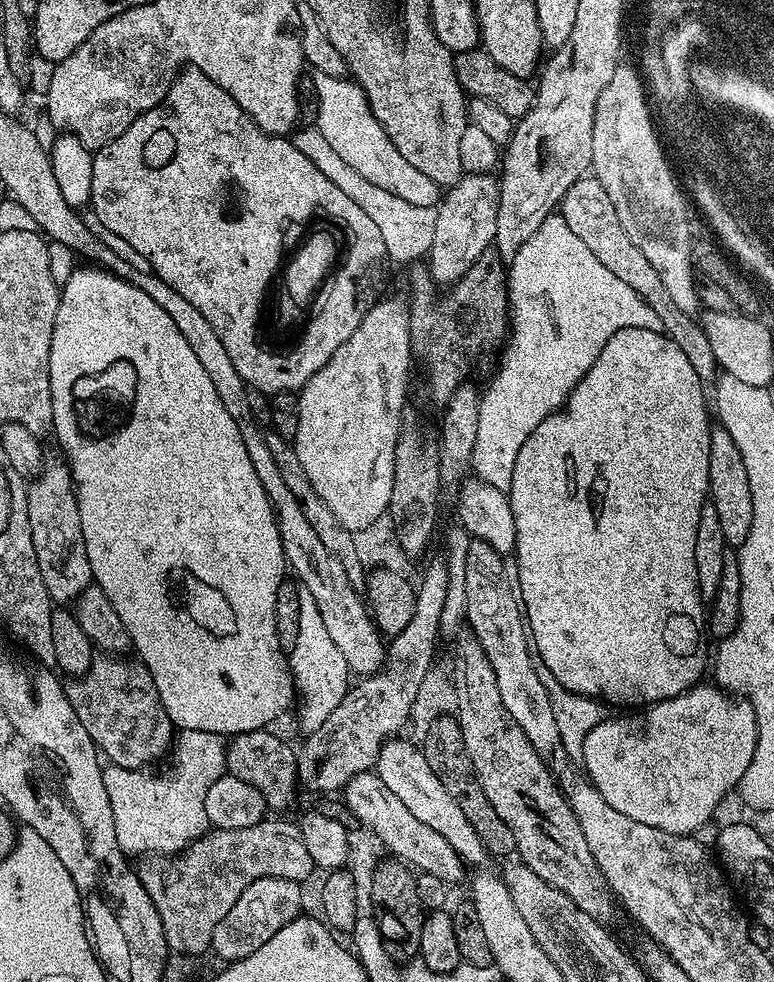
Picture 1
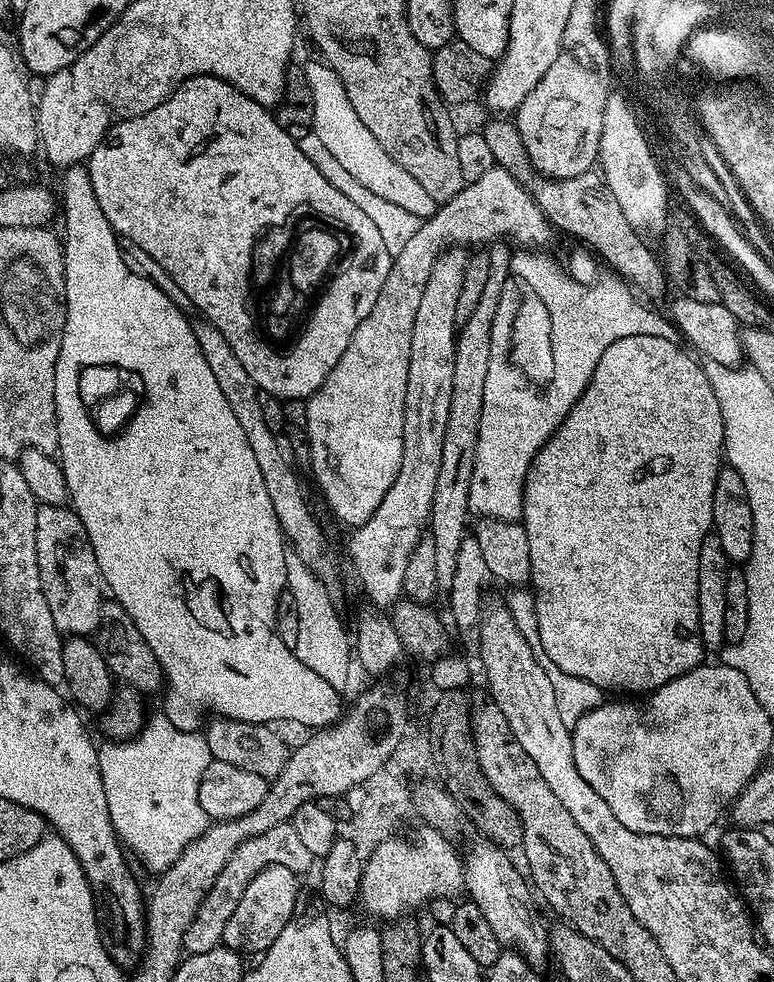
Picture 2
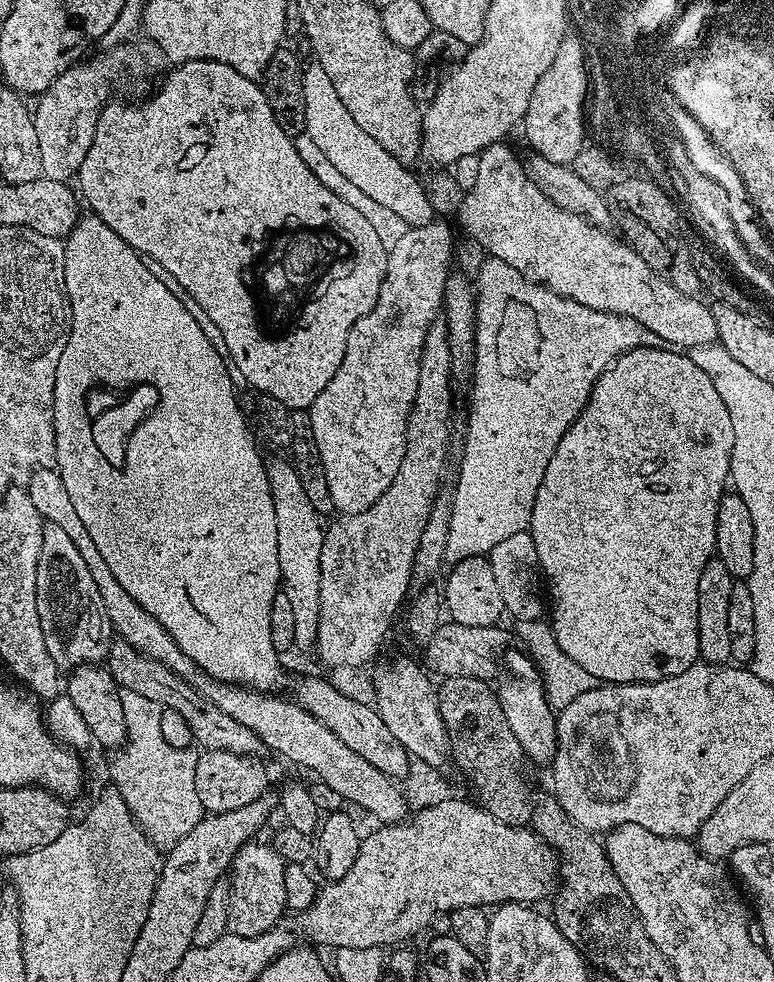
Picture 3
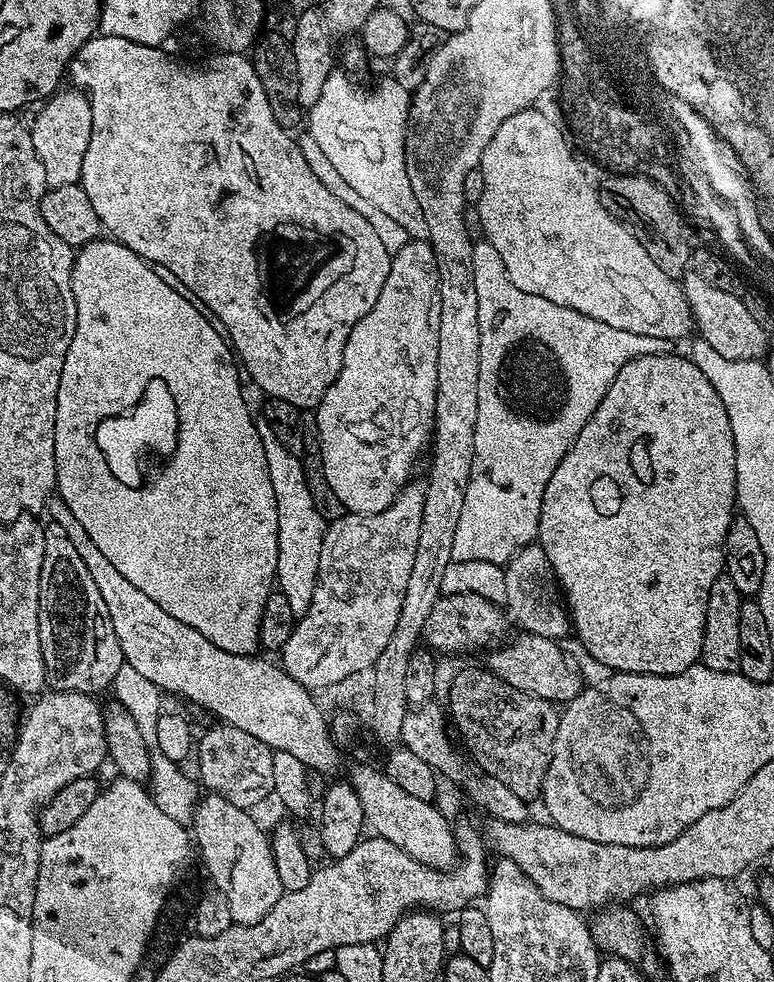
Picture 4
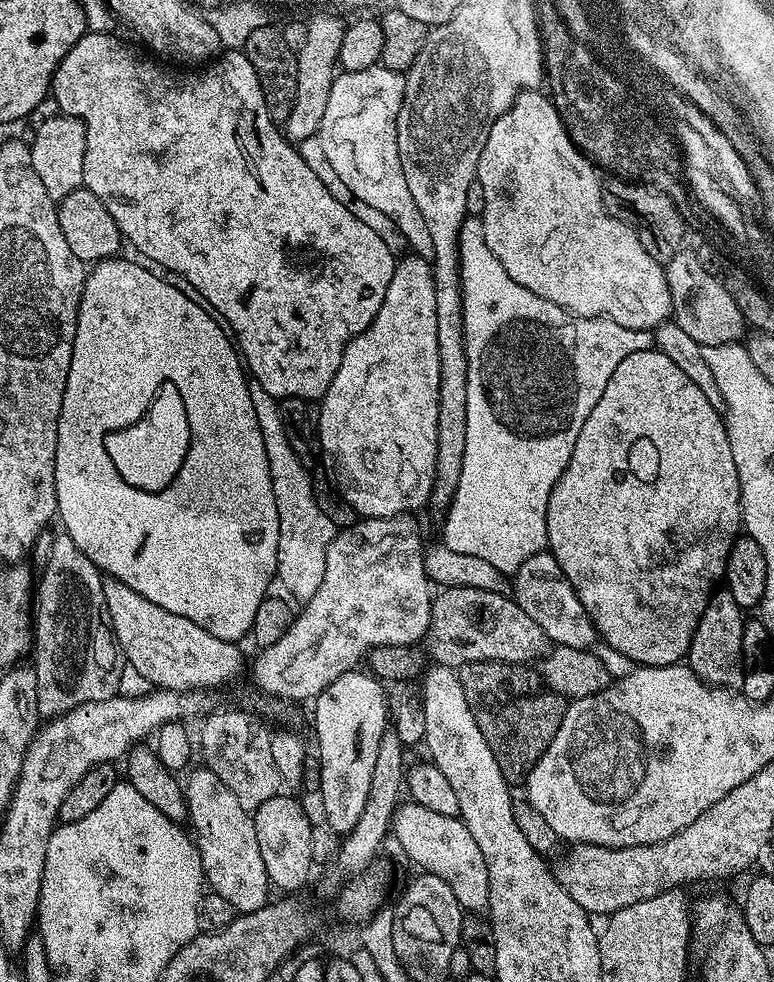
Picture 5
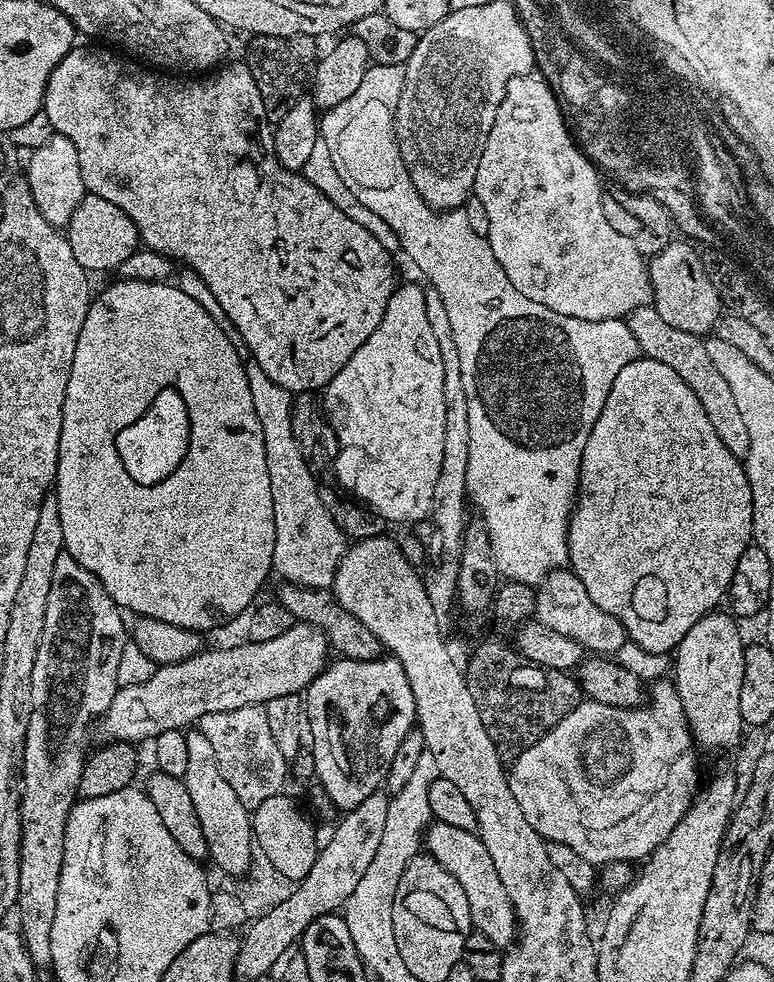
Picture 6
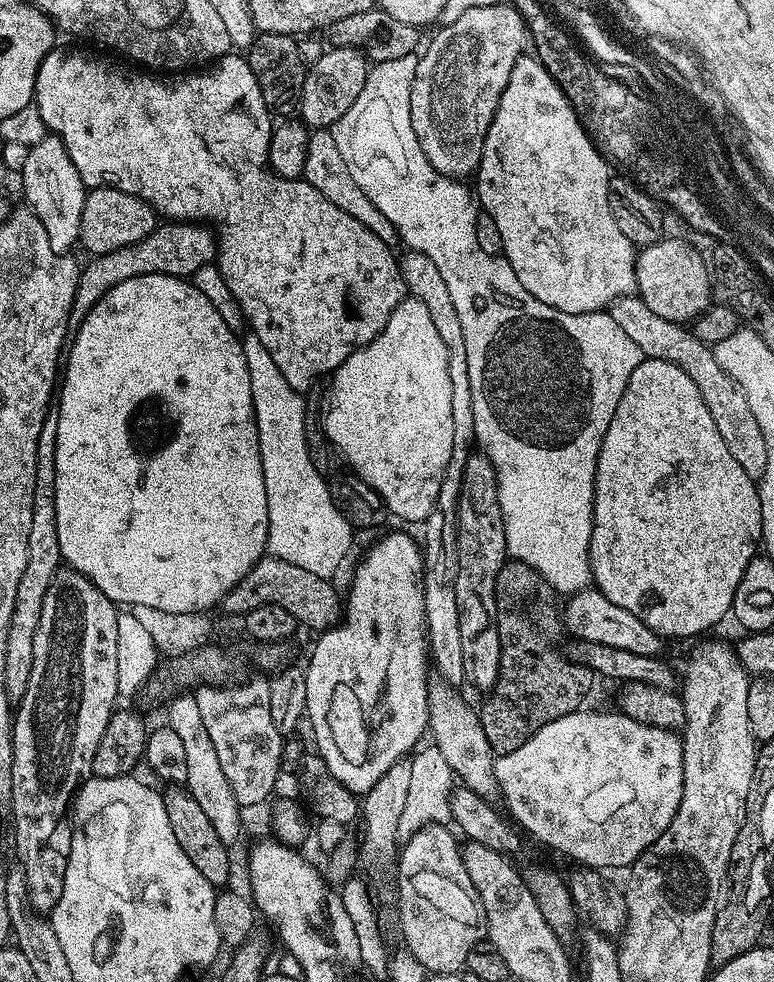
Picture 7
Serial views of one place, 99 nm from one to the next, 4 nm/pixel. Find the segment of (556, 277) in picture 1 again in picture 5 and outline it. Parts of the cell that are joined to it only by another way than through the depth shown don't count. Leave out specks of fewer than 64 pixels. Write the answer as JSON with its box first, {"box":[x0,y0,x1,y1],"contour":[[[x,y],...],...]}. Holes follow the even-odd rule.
{"box":[442,215,654,574],"contour":[[[469,215],[460,231],[460,289],[464,295],[466,346],[466,454],[462,458],[462,478],[458,478],[456,493],[446,509],[448,517],[444,520],[442,544],[449,552],[482,558],[495,569],[505,574],[514,574],[522,566],[522,562],[526,562],[526,558],[547,549],[546,506],[550,502],[550,494],[562,478],[570,462],[570,454],[574,454],[574,442],[578,442],[578,434],[582,431],[586,418],[590,418],[590,410],[598,406],[598,398],[602,398],[602,390],[606,390],[610,374],[614,374],[614,369],[622,362],[622,358],[630,358],[630,354],[638,354],[653,347],[654,336],[651,331],[630,330],[626,326],[618,326],[618,322],[598,316],[576,316],[562,306],[554,306],[554,302],[546,302],[546,298],[526,290],[526,286],[518,286],[518,282],[514,282],[514,278],[506,274],[504,262],[490,250],[486,242],[484,222],[479,215]]]}

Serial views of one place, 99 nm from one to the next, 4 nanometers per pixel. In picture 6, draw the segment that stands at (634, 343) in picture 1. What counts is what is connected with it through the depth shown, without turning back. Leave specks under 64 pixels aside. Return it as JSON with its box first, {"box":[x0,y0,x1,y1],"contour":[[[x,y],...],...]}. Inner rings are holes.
{"box":[568,358,753,654],"contour":[[[637,358],[630,361],[622,370],[618,370],[618,378],[614,378],[614,386],[606,398],[602,414],[598,422],[594,422],[594,430],[584,447],[580,463],[580,487],[575,505],[572,509],[572,519],[568,521],[568,556],[571,571],[586,586],[586,594],[594,598],[596,606],[602,606],[606,614],[614,614],[622,622],[628,632],[631,643],[642,646],[642,650],[650,650],[650,654],[671,653],[686,638],[686,630],[694,626],[700,618],[717,607],[720,599],[729,595],[732,579],[738,566],[738,558],[753,543],[752,530],[752,491],[748,474],[743,463],[733,452],[726,450],[722,438],[710,426],[710,418],[698,402],[694,390],[670,366],[657,360]]]}

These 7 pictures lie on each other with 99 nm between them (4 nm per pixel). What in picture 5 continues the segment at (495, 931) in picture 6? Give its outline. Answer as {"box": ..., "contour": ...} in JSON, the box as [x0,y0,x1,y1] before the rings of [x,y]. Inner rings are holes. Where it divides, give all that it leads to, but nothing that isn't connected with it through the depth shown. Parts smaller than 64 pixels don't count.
{"box":[390,802,490,914],"contour":[[[404,802],[392,815],[390,832],[401,843],[405,857],[412,859],[427,875],[446,881],[465,913],[480,914],[487,909],[490,886],[486,858],[482,858],[478,842],[474,842],[470,830],[466,830],[459,816],[438,814],[434,810],[426,810],[426,806],[421,804]]]}

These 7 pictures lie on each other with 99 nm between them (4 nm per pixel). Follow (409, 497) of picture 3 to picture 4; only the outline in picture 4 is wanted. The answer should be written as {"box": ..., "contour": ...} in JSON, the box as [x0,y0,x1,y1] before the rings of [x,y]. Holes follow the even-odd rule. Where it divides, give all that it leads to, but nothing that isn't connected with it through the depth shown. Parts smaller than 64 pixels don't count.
{"box":[282,482,426,690],"contour":[[[409,482],[405,484],[403,490],[398,494],[398,498],[394,498],[394,502],[390,502],[390,506],[378,514],[370,514],[369,516],[346,514],[342,518],[331,521],[325,527],[322,558],[318,558],[318,578],[314,586],[314,598],[306,610],[306,614],[297,619],[294,630],[290,634],[290,642],[286,642],[282,653],[284,671],[288,672],[290,678],[294,678],[294,682],[298,682],[303,688],[313,690],[316,687],[341,682],[350,674],[371,668],[373,664],[378,662],[378,654],[382,654],[382,650],[386,650],[386,642],[390,642],[390,636],[394,634],[394,626],[398,626],[398,616],[402,614],[402,600],[406,594],[406,584],[410,579],[410,570],[414,567],[414,554],[418,551],[418,534],[422,527],[422,505],[426,502],[426,490],[423,483],[416,483]]]}

